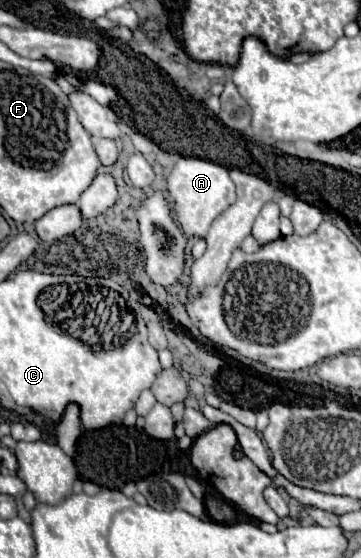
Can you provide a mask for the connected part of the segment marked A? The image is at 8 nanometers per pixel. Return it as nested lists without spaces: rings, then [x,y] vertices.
[[[180,158],[168,174],[168,198],[176,204],[178,224],[186,236],[204,238],[212,220],[222,214],[236,198],[234,182],[228,176],[228,168],[202,158]]]

